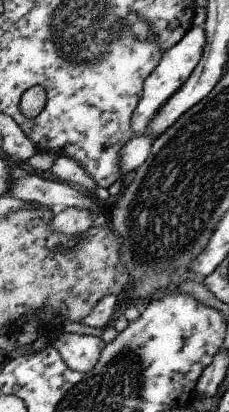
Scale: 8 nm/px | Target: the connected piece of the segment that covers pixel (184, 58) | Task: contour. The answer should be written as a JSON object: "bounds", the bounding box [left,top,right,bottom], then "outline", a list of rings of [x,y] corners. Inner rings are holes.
{"bounds":[131,25,207,136],"outline":[[[193,25],[176,45],[173,45],[169,50],[163,53],[156,69],[145,79],[143,83],[143,94],[132,112],[131,126],[132,131],[135,132],[136,135],[144,136],[147,133],[148,124],[154,117],[154,114],[157,114],[160,107],[185,84],[192,70],[198,65],[206,44],[207,37],[203,26]]]}

